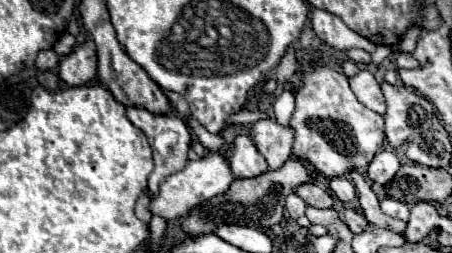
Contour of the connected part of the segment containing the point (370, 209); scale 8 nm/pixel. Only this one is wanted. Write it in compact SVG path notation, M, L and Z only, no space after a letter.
M349 170L347 176L355 184L355 188L357 188L357 198L359 198L359 204L363 208L363 214L365 214L367 222L375 224L379 228L387 228L387 230L393 230L393 232L401 234L405 230L405 222L397 220L397 218L389 218L389 216L385 216L379 210L379 198L371 190L369 182L365 180L365 176L359 170Z

